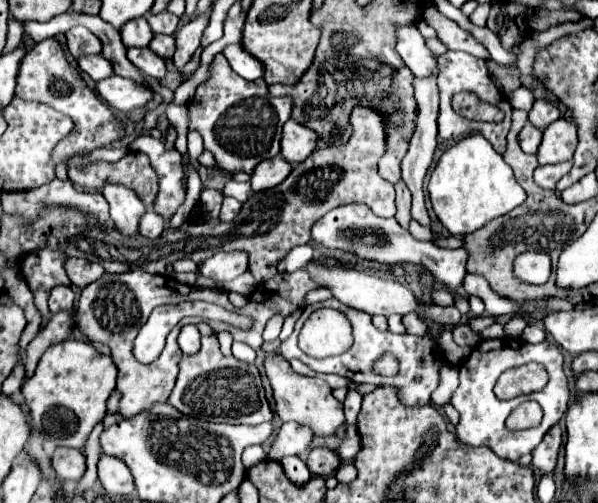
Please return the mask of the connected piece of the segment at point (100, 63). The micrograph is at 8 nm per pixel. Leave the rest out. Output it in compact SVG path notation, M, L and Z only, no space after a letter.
M84 55L78 59L78 65L82 71L86 71L94 81L106 79L110 75L114 75L112 71L112 63L108 59L104 59L102 55Z

